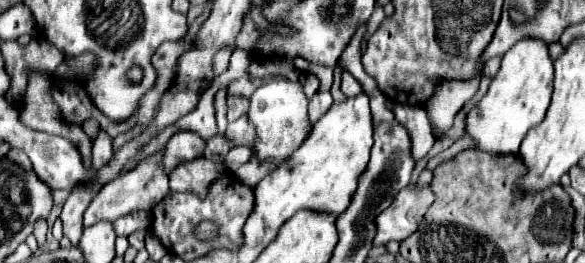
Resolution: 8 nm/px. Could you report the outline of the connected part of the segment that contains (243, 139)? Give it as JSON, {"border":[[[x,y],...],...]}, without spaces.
{"border":[[[240,117],[234,123],[228,123],[226,129],[226,139],[228,145],[252,145],[252,137],[256,137],[256,129],[252,129],[252,123],[248,121],[248,117]]]}

